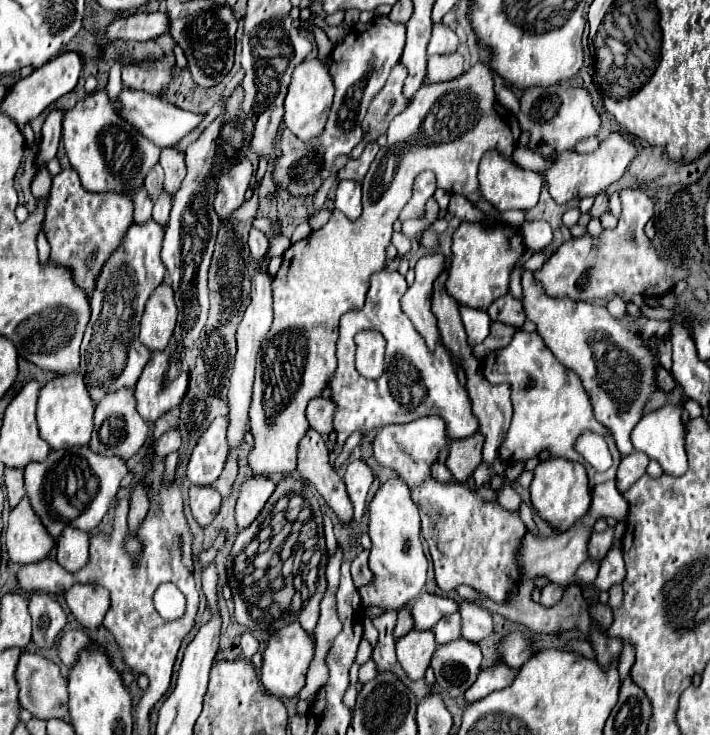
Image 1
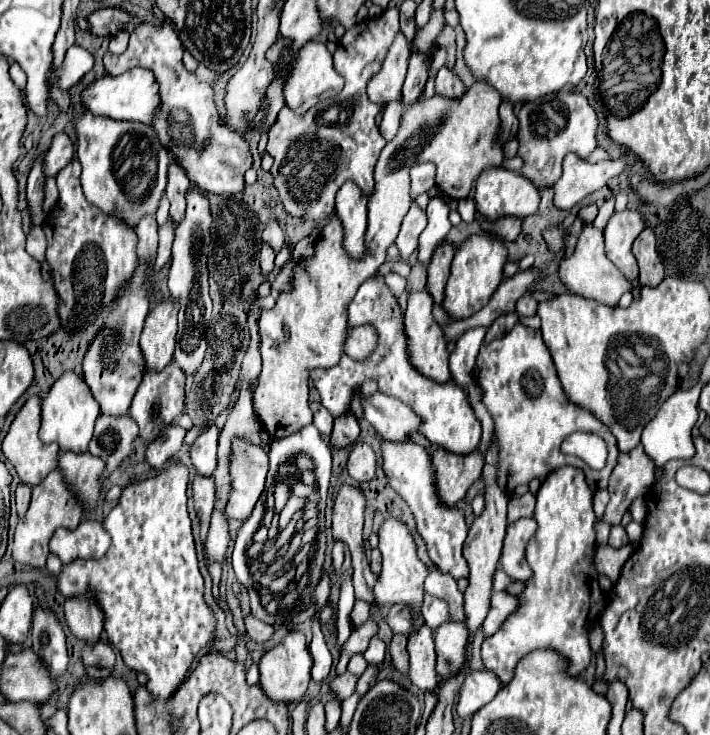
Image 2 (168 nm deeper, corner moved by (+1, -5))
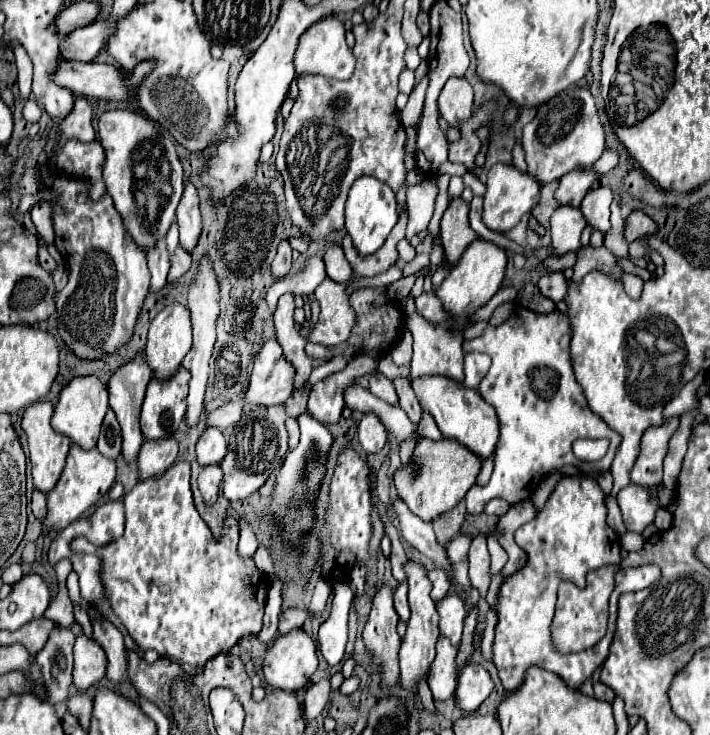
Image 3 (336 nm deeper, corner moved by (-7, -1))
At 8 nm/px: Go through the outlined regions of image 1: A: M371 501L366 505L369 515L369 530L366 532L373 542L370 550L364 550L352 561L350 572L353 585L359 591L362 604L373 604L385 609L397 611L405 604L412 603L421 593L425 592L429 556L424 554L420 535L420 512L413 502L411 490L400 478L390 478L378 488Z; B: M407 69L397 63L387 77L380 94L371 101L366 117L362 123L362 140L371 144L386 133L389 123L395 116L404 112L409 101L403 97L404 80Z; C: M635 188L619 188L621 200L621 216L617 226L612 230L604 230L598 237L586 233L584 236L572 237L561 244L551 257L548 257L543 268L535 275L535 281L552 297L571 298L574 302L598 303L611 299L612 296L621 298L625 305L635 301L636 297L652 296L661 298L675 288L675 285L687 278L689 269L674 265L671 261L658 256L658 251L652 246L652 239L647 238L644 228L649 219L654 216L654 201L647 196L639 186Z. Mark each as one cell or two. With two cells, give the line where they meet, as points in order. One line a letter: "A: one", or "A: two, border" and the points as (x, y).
A: two, border (370, 550), (367, 557), (367, 565), (372, 578), (368, 584), (358, 590)
B: one
C: one

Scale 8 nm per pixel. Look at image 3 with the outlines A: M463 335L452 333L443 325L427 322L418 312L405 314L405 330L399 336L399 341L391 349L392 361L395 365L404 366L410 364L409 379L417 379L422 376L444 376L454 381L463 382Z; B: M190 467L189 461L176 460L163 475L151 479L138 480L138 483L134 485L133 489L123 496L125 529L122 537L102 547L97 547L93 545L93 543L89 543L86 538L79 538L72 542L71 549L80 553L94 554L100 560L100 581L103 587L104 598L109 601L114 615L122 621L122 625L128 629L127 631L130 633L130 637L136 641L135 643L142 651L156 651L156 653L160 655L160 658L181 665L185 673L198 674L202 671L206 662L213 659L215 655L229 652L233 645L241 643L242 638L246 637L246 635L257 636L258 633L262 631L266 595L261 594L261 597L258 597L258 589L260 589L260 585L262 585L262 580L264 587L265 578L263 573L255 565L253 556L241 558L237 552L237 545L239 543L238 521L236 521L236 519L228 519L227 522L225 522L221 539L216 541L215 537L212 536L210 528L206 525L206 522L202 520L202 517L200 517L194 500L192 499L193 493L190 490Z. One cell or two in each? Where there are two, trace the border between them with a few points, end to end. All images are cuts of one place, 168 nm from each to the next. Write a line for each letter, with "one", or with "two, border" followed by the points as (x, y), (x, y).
A: two, border (405, 330), (412, 338), (410, 363)
B: one

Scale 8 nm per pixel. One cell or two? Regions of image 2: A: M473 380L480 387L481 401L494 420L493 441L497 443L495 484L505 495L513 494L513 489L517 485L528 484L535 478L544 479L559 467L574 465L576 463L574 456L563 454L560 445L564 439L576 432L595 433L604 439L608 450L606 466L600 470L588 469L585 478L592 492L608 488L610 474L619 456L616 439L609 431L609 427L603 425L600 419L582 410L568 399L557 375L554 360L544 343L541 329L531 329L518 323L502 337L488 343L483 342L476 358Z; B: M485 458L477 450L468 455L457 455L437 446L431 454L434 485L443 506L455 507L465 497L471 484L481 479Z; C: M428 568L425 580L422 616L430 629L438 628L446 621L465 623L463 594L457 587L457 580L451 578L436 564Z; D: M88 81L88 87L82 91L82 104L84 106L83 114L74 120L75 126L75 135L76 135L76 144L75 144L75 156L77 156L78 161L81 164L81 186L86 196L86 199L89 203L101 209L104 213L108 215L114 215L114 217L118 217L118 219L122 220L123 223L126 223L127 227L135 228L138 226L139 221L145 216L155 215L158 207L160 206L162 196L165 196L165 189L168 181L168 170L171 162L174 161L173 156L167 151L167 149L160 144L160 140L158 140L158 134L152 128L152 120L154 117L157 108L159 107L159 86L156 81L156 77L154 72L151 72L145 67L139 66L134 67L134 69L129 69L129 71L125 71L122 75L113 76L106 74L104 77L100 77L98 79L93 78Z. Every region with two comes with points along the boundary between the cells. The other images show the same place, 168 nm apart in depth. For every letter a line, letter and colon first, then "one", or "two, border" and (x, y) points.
A: one
B: one
C: two, border (425, 592), (438, 596), (445, 603), (451, 619)
D: two, border (84, 109), (94, 114), (109, 116), (115, 119), (134, 120), (150, 126)

